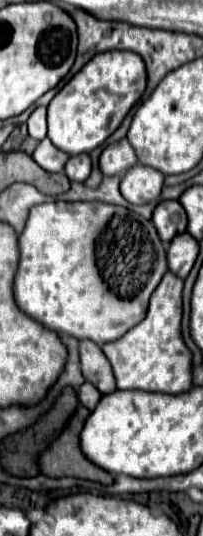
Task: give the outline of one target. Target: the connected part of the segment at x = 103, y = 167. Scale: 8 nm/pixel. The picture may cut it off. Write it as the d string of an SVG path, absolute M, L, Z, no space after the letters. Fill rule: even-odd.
M122 139L118 143L108 145L102 155L100 155L100 171L106 177L112 175L124 175L130 167L134 167L138 163L132 145L128 143L128 139Z

